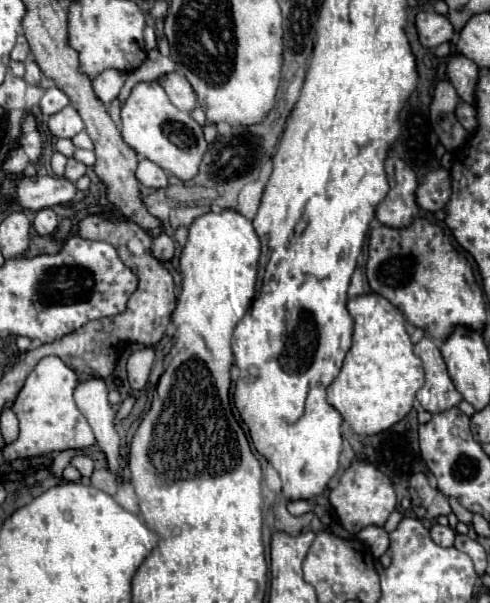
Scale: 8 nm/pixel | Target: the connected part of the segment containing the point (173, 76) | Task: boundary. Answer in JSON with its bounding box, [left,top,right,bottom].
[159,71,197,113]

